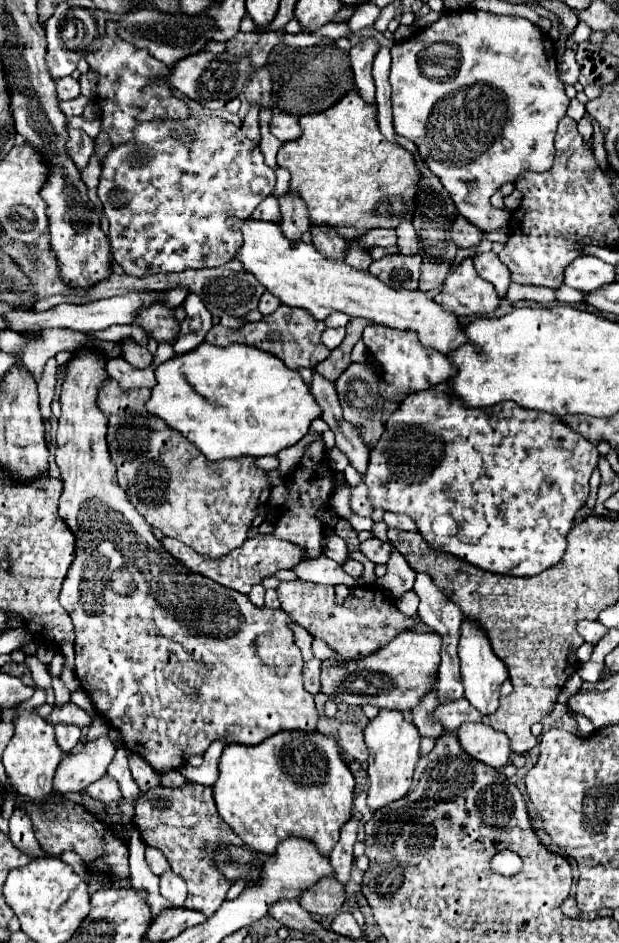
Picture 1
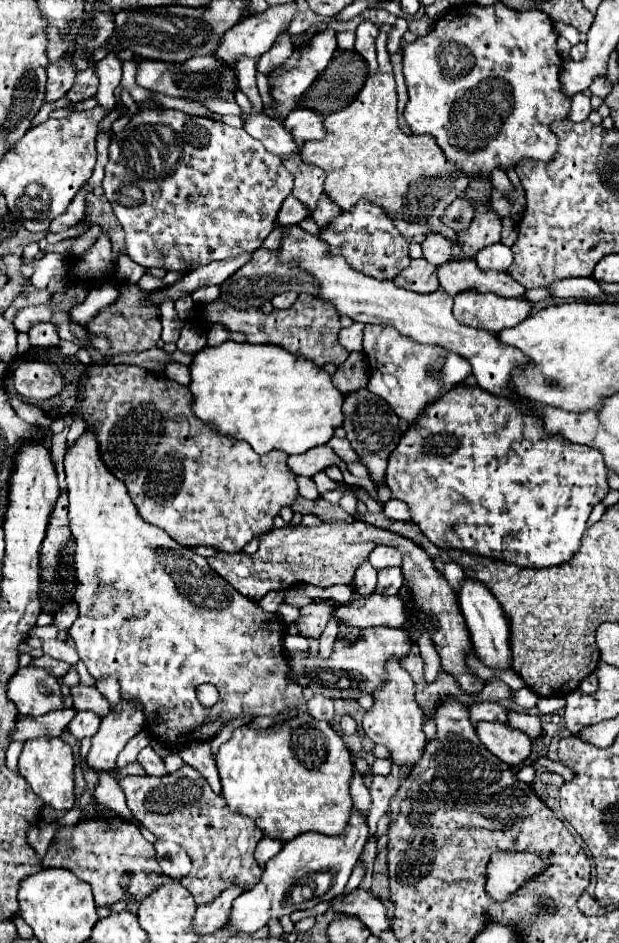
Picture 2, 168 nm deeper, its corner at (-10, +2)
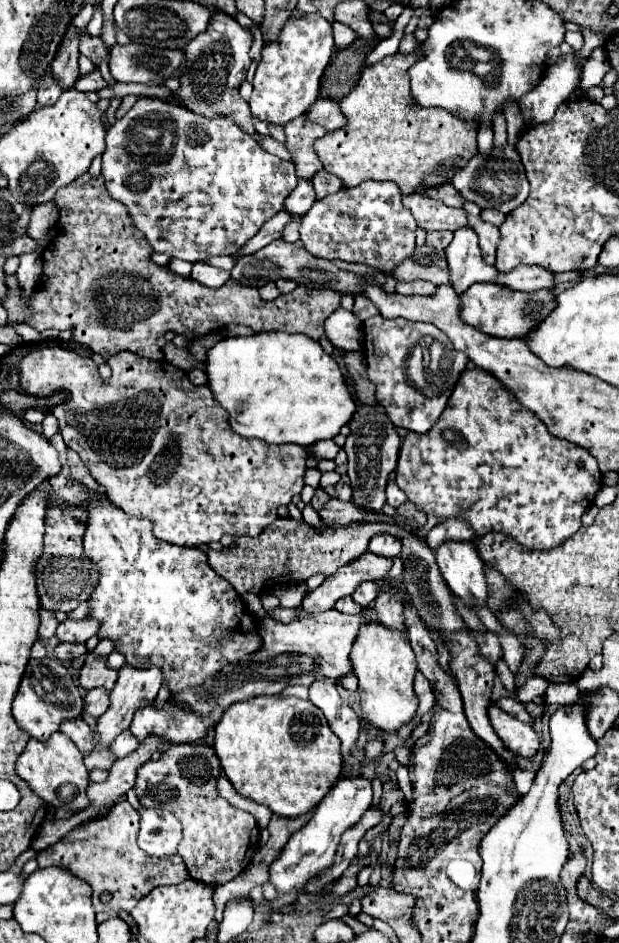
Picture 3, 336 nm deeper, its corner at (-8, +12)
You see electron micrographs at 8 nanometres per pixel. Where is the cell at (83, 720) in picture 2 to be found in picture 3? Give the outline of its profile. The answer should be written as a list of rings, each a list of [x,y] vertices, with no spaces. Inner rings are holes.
[[[94,688],[92,692],[86,694],[86,706],[84,706],[84,710],[90,716],[94,716],[94,718],[102,716],[102,712],[106,712],[108,706],[110,706],[110,692],[106,688]]]

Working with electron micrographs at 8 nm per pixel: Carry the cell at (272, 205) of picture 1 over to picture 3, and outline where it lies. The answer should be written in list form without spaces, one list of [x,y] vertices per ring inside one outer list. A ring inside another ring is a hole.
[[[298,180],[298,186],[294,188],[294,192],[286,198],[286,210],[302,216],[304,212],[308,212],[308,208],[314,204],[316,200],[316,192],[310,180]]]

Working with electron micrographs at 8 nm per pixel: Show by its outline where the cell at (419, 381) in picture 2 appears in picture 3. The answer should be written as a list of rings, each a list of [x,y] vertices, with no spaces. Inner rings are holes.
[[[380,314],[364,322],[364,354],[368,362],[368,378],[376,384],[376,398],[384,406],[388,418],[394,422],[394,426],[416,434],[426,434],[436,424],[460,374],[468,364],[468,356],[458,352],[448,336],[432,324],[384,318]],[[416,342],[422,342],[424,350],[424,382],[418,386],[410,384],[406,374],[406,358],[410,356],[410,350],[416,346]]]

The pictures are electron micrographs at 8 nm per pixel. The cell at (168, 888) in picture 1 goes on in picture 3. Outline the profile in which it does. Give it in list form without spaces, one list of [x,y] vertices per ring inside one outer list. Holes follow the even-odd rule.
[[[140,806],[138,846],[150,856],[172,856],[182,838],[178,818],[164,808]]]

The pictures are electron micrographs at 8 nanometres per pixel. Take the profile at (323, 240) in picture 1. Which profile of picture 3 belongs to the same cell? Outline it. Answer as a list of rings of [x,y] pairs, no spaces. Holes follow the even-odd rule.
[[[326,170],[316,172],[314,178],[312,178],[312,184],[314,184],[314,188],[316,188],[316,198],[322,198],[322,196],[328,196],[328,194],[334,194],[334,192],[338,192],[338,190],[344,188],[342,180],[340,180],[338,176],[326,172]]]

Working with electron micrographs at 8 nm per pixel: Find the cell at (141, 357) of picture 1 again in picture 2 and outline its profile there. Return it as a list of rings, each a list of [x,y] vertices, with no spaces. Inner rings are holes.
[[[168,362],[166,364],[166,376],[182,386],[188,386],[188,368],[180,362]]]

